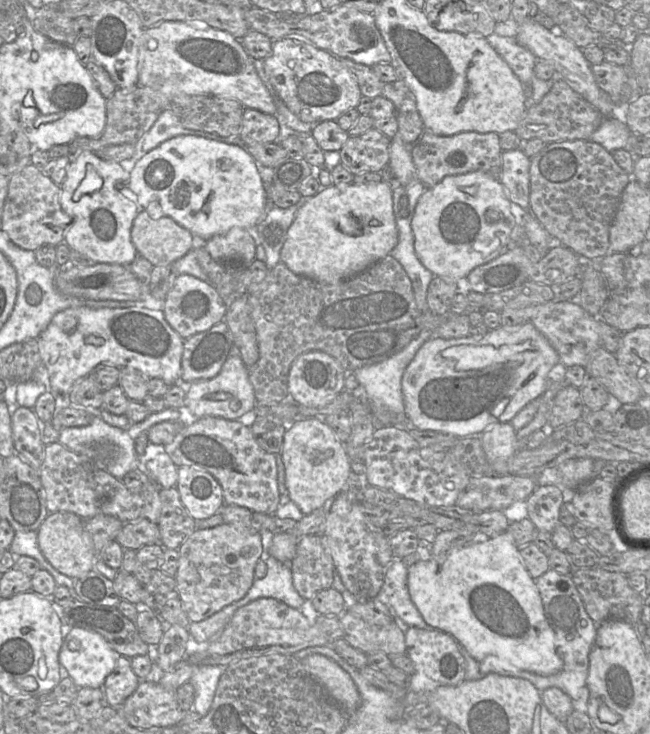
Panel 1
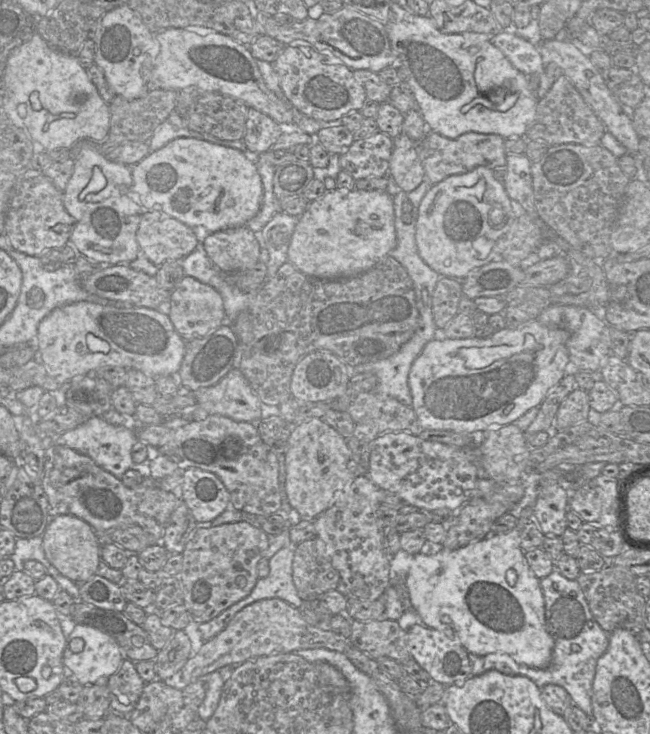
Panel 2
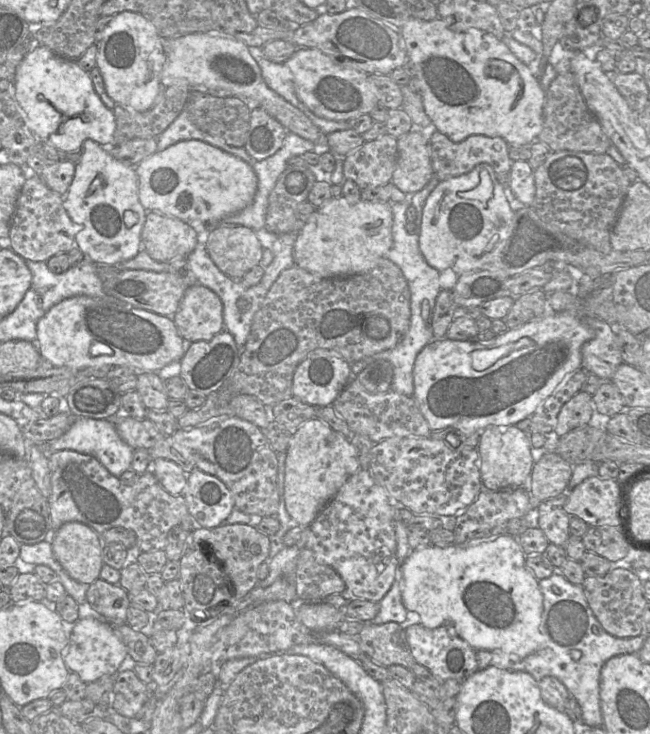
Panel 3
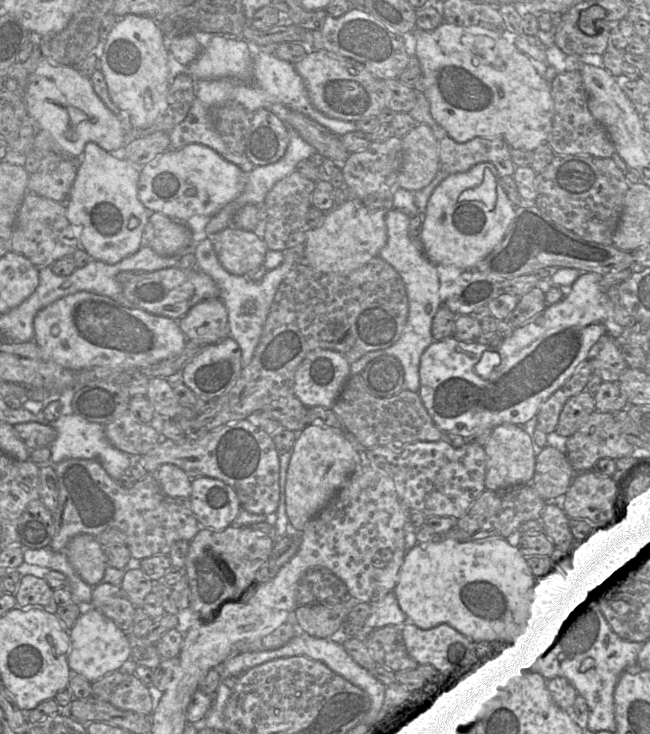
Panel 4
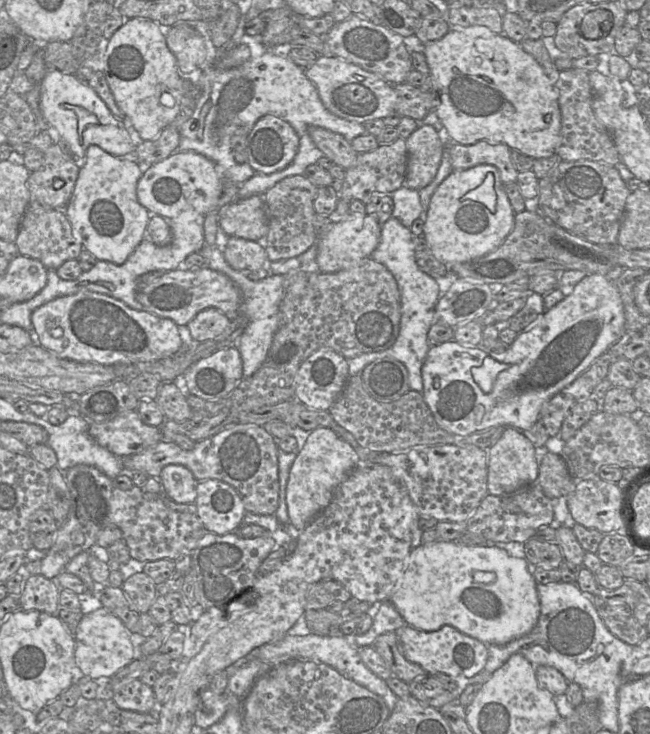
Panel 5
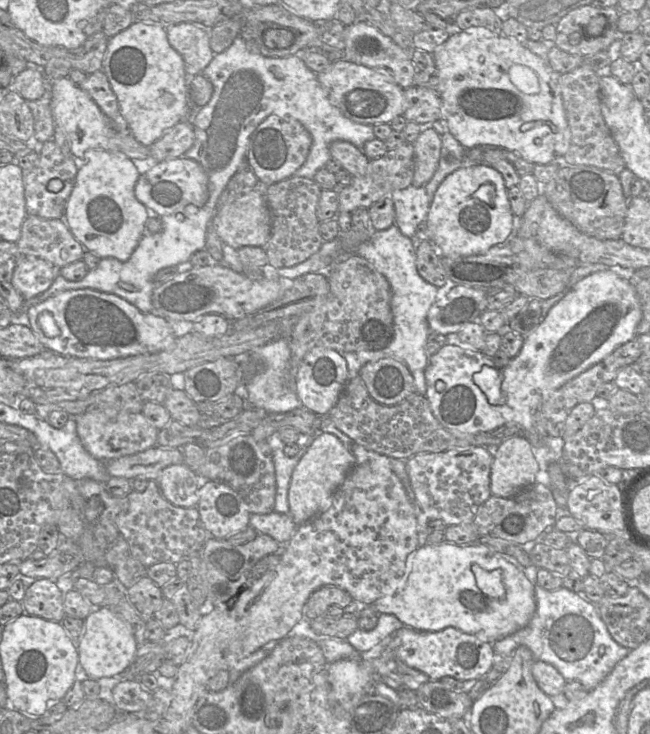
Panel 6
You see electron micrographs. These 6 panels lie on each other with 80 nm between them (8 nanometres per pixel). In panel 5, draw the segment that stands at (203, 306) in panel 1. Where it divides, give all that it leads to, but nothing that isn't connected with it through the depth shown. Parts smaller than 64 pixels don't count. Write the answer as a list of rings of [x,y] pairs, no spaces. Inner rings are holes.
[[[216,308],[200,311],[188,324],[191,336],[198,341],[220,336],[230,325],[231,317]]]

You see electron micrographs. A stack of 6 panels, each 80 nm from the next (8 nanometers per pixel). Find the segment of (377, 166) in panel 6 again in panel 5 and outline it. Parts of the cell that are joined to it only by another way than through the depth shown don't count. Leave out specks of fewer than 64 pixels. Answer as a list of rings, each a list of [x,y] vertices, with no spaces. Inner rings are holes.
[[[398,137],[389,144],[380,144],[369,152],[358,153],[354,166],[346,169],[339,197],[350,202],[353,199],[369,203],[373,197],[390,194],[404,186],[407,172],[408,152],[406,139]]]

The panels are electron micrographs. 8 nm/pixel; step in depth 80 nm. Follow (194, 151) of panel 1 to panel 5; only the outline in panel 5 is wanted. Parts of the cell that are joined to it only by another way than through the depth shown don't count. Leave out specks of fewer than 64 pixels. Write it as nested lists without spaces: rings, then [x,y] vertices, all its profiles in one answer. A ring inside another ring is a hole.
[[[176,151],[168,158],[152,164],[142,174],[137,184],[137,198],[150,215],[160,215],[169,220],[189,209],[208,214],[217,206],[224,188],[225,181],[213,161],[193,151]]]

